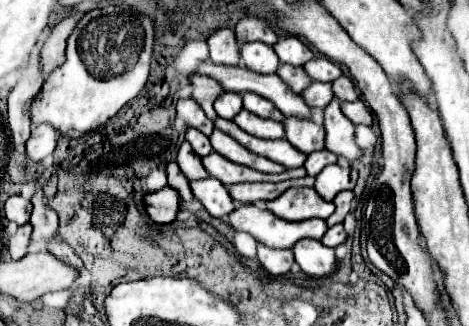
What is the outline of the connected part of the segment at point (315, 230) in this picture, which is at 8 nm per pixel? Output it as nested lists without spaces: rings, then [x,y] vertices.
[[[242,205],[230,213],[230,225],[234,231],[250,233],[258,243],[272,249],[292,249],[300,239],[322,239],[326,233],[324,219],[304,219],[304,221],[286,221],[272,215],[268,209],[256,205]]]

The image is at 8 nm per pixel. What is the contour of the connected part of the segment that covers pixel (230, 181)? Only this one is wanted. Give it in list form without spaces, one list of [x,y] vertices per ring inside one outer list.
[[[210,153],[202,159],[206,171],[216,177],[218,181],[222,181],[226,187],[228,185],[234,185],[234,183],[252,183],[252,181],[284,181],[284,179],[294,179],[294,177],[304,177],[306,171],[304,167],[298,167],[298,169],[286,169],[278,175],[270,175],[270,173],[260,173],[256,169],[250,169],[250,167],[244,167],[244,165],[238,165],[238,163],[232,163],[230,159],[218,155],[218,153]]]

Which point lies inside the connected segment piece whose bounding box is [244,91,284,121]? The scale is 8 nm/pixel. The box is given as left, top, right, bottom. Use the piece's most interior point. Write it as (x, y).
(252, 102)

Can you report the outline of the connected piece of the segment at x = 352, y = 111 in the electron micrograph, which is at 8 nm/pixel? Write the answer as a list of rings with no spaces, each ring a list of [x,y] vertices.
[[[358,99],[354,103],[342,103],[342,113],[354,123],[354,125],[372,125],[372,111],[368,109],[368,105]]]

